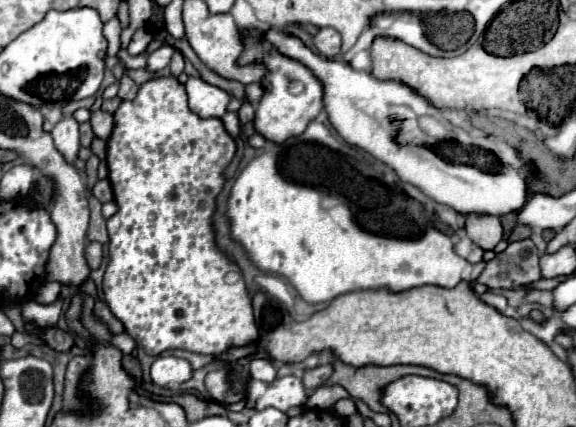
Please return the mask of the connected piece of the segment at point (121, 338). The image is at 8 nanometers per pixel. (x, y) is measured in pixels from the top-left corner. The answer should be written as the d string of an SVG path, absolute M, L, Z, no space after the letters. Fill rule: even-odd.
M128 333L114 335L114 337L112 337L112 345L114 345L118 351L122 351L124 355L130 355L130 353L136 349L136 343L134 343L134 339L132 339Z

